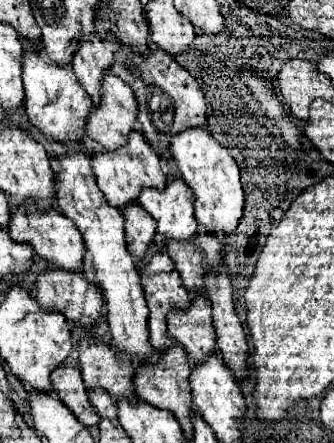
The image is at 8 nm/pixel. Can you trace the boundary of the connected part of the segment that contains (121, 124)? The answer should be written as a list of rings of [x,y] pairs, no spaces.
[[[106,71],[102,77],[100,105],[92,105],[90,115],[86,119],[86,135],[98,141],[106,151],[114,151],[126,143],[128,133],[134,129],[136,117],[138,117],[138,103],[132,89],[120,77],[112,75],[112,71]]]

